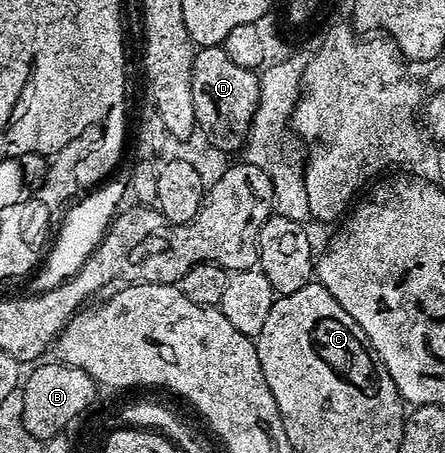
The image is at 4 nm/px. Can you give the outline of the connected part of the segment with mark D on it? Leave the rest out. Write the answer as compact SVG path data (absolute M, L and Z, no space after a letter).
M198 47L195 62L191 66L191 98L195 98L197 124L207 132L207 138L219 151L232 154L236 148L241 150L246 147L249 130L253 125L253 119L257 117L257 107L261 101L261 81L254 69L238 66L233 59L227 58L224 47Z

